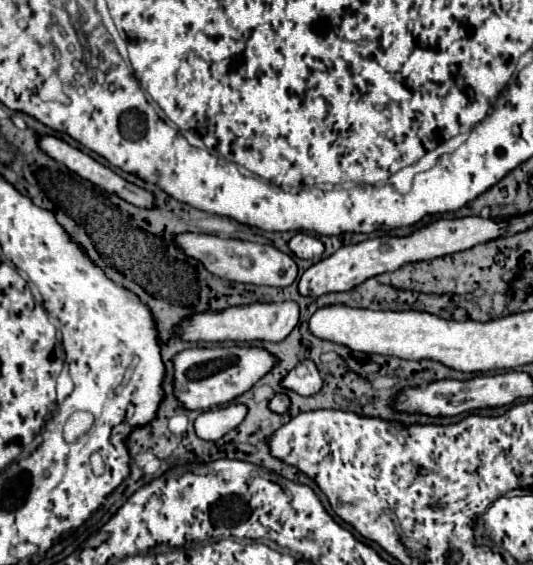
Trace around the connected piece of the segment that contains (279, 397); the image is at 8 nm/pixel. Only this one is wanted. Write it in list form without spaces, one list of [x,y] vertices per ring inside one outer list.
[[[276,393],[276,395],[270,399],[270,403],[268,403],[268,409],[270,409],[272,413],[278,413],[278,415],[286,413],[288,407],[292,407],[292,401],[290,401],[290,397],[288,397],[286,393]]]

